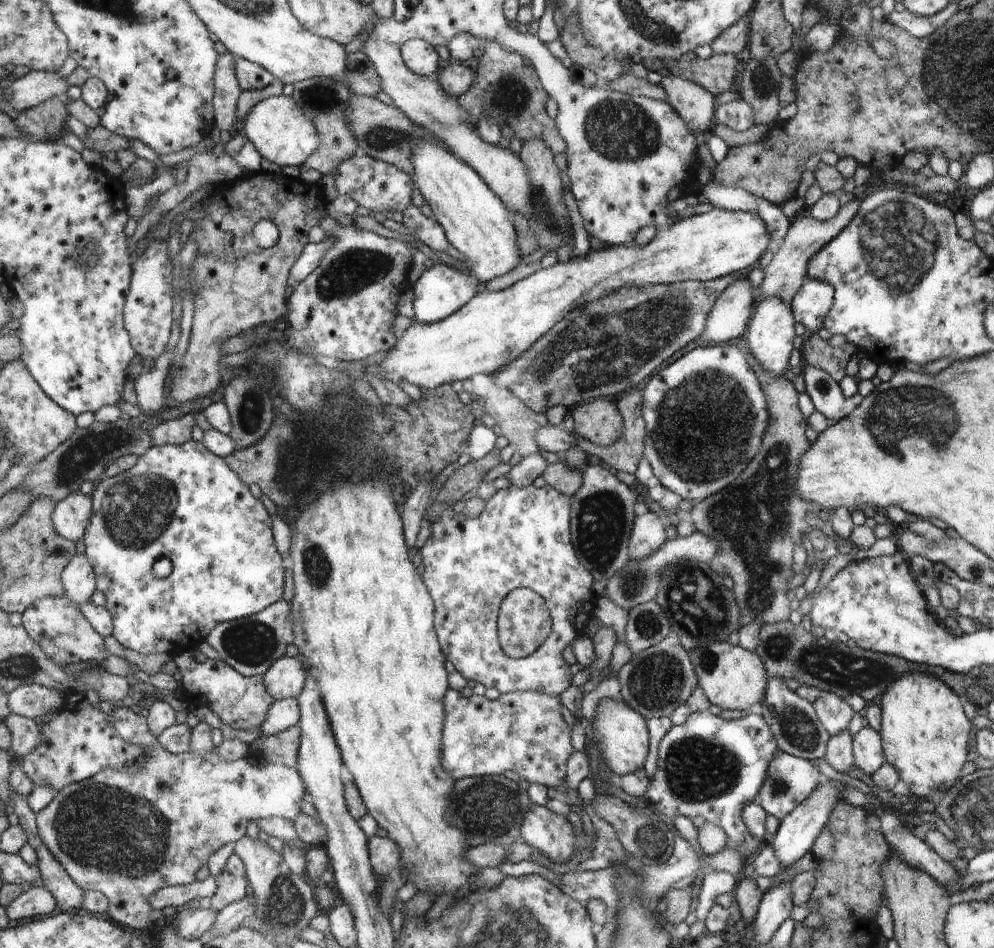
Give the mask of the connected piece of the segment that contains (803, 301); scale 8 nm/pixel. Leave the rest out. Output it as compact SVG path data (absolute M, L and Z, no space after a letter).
M819 279L808 280L789 305L796 323L804 325L809 333L820 330L833 304L834 288Z

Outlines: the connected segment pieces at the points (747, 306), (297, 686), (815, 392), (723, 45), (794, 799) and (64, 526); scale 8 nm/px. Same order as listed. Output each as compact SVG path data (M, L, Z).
M747 275L729 287L711 309L704 331L699 337L699 340L696 340L695 346L725 344L742 335L747 330L748 322L752 317L756 304L756 302L752 300L753 289L749 284Z
M286 655L276 660L263 675L266 691L275 699L296 699L306 680L306 672L297 658Z
M806 366L802 378L806 383L806 393L811 399L815 410L830 421L840 421L845 418L842 390L826 372Z
M748 12L742 20L738 20L731 28L724 30L711 44L713 53L739 55L746 54L749 42L749 24L752 12Z
M778 750L767 769L767 777L764 780L758 804L766 815L772 815L776 820L782 821L794 808L810 797L810 794L822 784L822 780L823 776L811 761Z
M72 494L58 503L53 522L57 532L74 543L85 540L94 515L93 498L84 494Z

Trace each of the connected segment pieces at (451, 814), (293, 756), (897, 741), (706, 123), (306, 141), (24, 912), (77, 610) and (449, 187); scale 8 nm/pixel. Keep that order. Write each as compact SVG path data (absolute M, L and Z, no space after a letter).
M504 775L469 777L454 782L448 798L444 819L448 825L464 834L468 847L485 843L512 845L521 837L521 827L526 812L533 806L520 783L507 780Z
M298 726L288 728L285 732L266 737L264 746L261 748L261 756L267 763L279 763L286 765L290 769L297 767L299 756Z
M909 673L899 679L878 700L881 706L880 737L885 761L896 771L899 780L910 789L910 794L918 800L928 801L939 789L952 787L960 780L962 766L968 756L968 740L972 724L964 714L960 698L939 679L923 673Z
M663 77L660 86L665 91L667 104L682 117L692 133L711 130L716 110L714 97L698 84L681 77Z
M270 96L256 104L242 123L242 131L256 151L277 168L300 167L319 144L318 130L290 96Z
M43 885L30 886L8 908L11 920L32 920L40 916L53 916L59 903L56 896Z
M47 597L23 615L23 626L44 648L47 656L64 666L80 662L104 662L111 655L106 648L106 640L86 618L78 604L65 597Z
M417 139L413 143L415 172L412 180L430 205L434 212L432 218L442 226L448 243L472 263L471 276L484 283L512 272L520 264L521 250L515 224L508 220L503 200L474 169L457 160L442 144L436 145L427 139Z

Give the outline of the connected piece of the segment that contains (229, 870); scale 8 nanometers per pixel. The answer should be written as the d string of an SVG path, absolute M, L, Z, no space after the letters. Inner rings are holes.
M234 852L223 873L218 876L219 890L212 898L211 908L224 911L248 897L248 870L244 860Z

